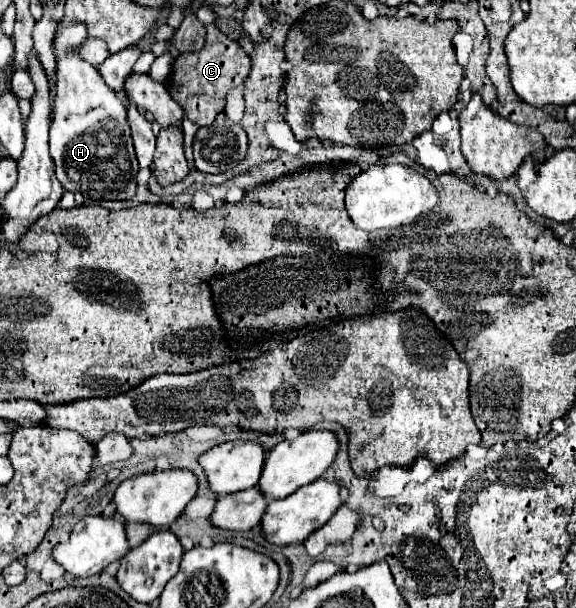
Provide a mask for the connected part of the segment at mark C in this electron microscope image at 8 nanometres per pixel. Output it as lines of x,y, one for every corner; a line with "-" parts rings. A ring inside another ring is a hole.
216,25
208,27
206,43
196,53
182,53
172,67
172,79
174,83
180,83
178,87
170,87
170,93
176,103
182,105
188,119
192,119
196,125
210,125
216,119
216,113
220,113
226,105
226,93
234,87
240,87
248,75
250,75
250,57
248,53
230,37
226,37

